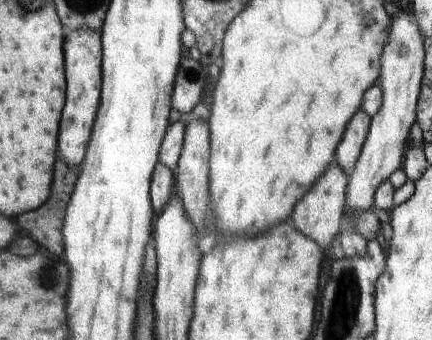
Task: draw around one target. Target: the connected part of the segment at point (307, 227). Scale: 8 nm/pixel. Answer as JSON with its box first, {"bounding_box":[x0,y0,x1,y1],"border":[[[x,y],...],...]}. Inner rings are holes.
{"bounding_box":[289,161,349,248],"border":[[[334,161],[295,205],[289,222],[296,230],[325,248],[333,244],[342,227],[349,174]]]}

